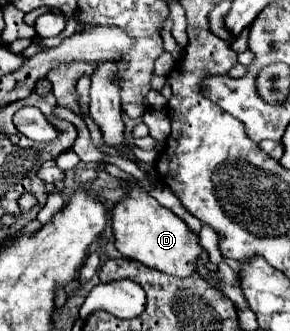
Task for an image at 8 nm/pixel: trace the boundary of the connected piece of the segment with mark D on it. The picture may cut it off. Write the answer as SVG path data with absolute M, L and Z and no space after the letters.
M129 183L129 193L125 193L125 197L111 209L111 229L117 251L129 259L141 261L147 267L157 267L157 271L165 271L175 277L189 277L197 271L195 259L201 253L199 237L191 233L173 211L161 207L137 183Z

